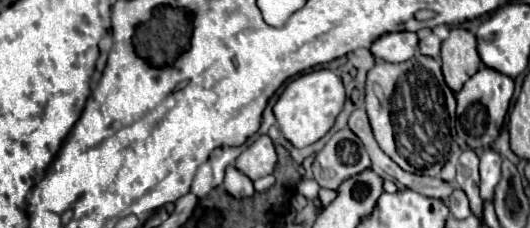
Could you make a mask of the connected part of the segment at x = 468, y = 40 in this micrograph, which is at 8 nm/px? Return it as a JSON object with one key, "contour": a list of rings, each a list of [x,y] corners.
{"contour":[[[453,28],[441,46],[441,66],[447,86],[451,86],[453,92],[461,90],[461,86],[481,68],[475,34],[465,28]]]}

